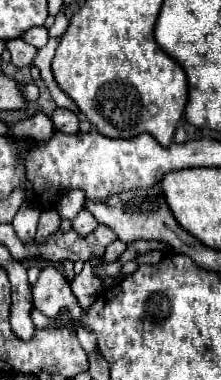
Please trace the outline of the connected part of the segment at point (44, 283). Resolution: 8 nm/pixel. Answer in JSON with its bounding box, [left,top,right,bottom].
[31,267,77,317]

